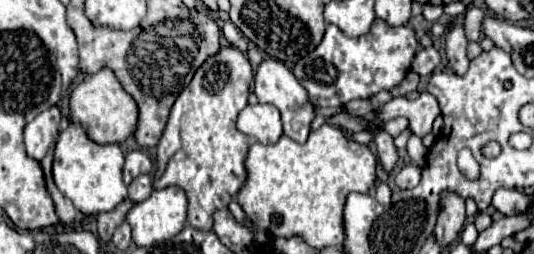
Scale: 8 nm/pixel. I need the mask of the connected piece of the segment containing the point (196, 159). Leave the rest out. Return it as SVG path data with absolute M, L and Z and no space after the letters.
M223 47L217 55L209 57L193 75L189 87L181 91L177 97L167 127L157 143L157 161L155 161L155 181L153 189L163 189L169 185L177 185L187 195L187 223L195 229L209 231L213 227L213 213L217 209L225 209L231 197L241 189L245 181L245 157L249 151L249 137L235 129L235 119L239 111L247 105L249 83L253 81L253 69L249 59L235 47Z

